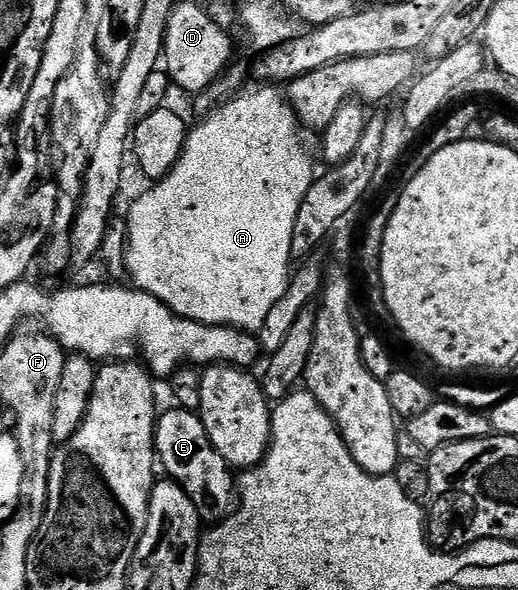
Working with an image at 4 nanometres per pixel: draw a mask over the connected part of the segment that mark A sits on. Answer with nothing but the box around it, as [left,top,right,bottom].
[125,83,317,333]

